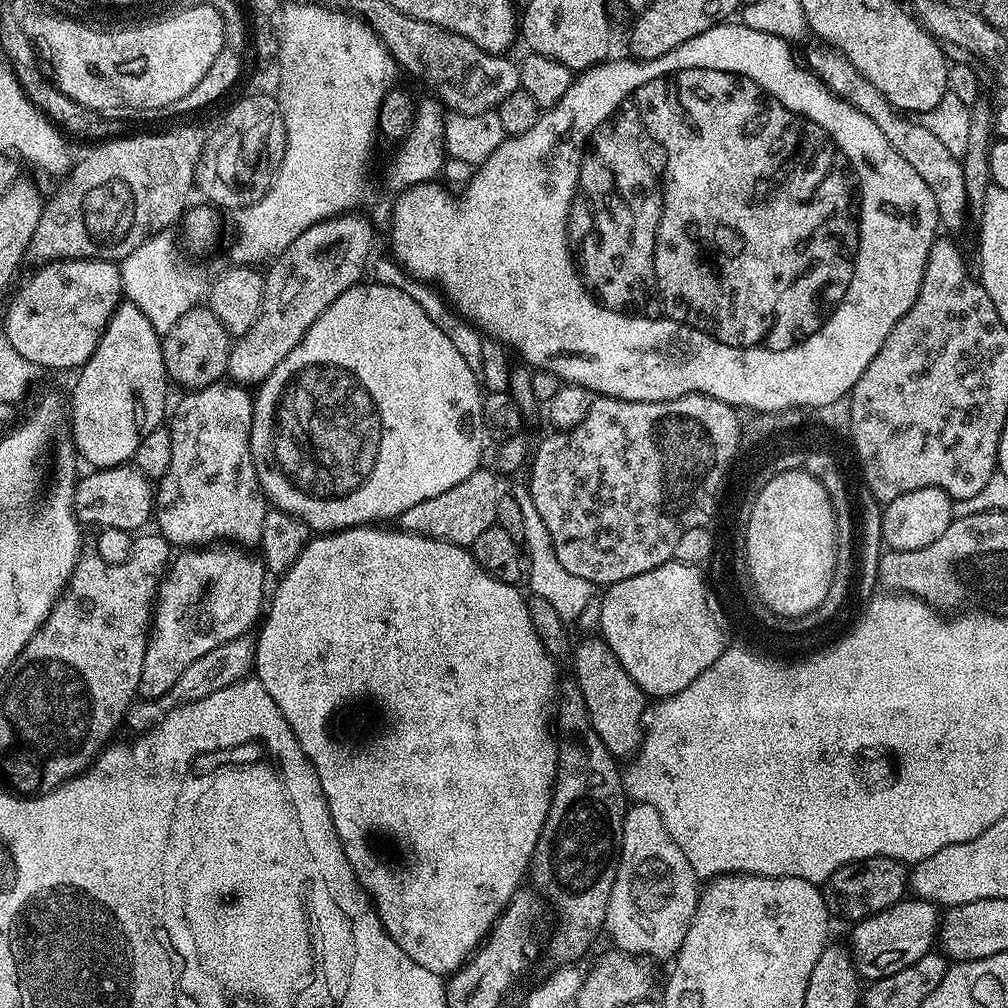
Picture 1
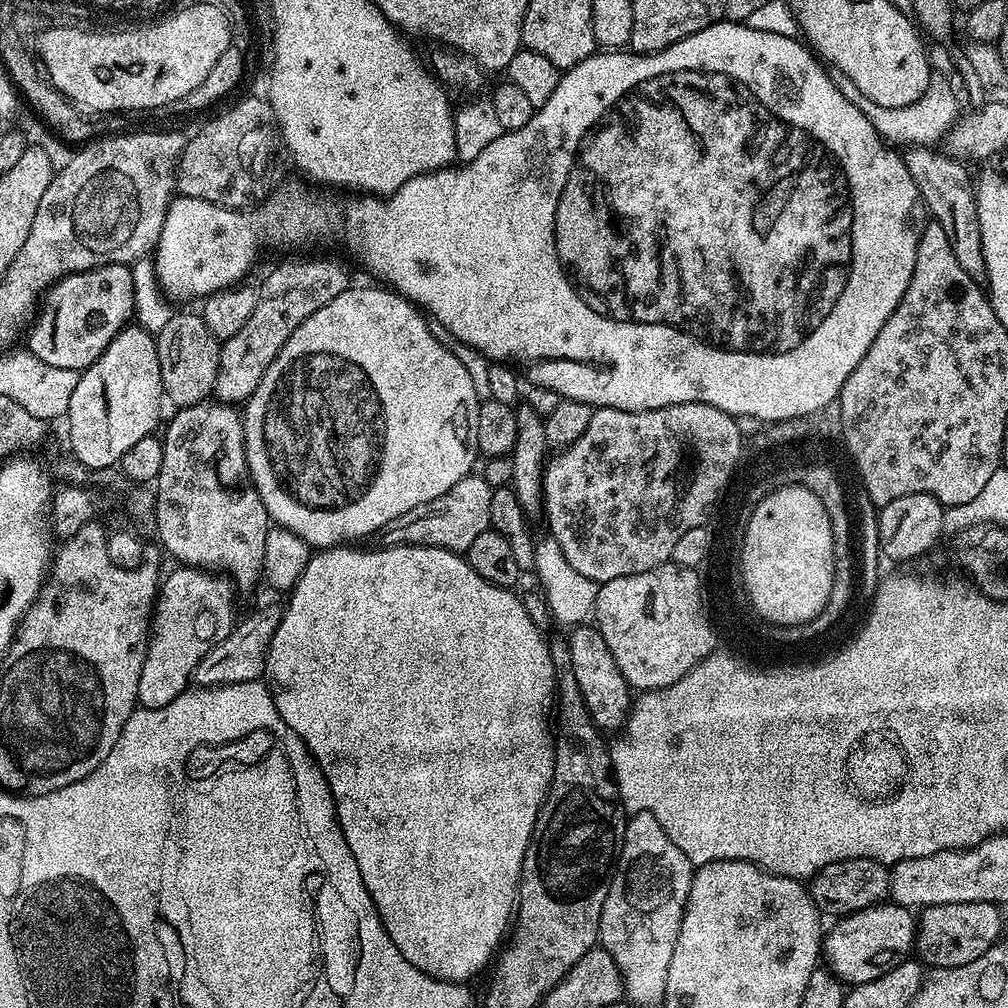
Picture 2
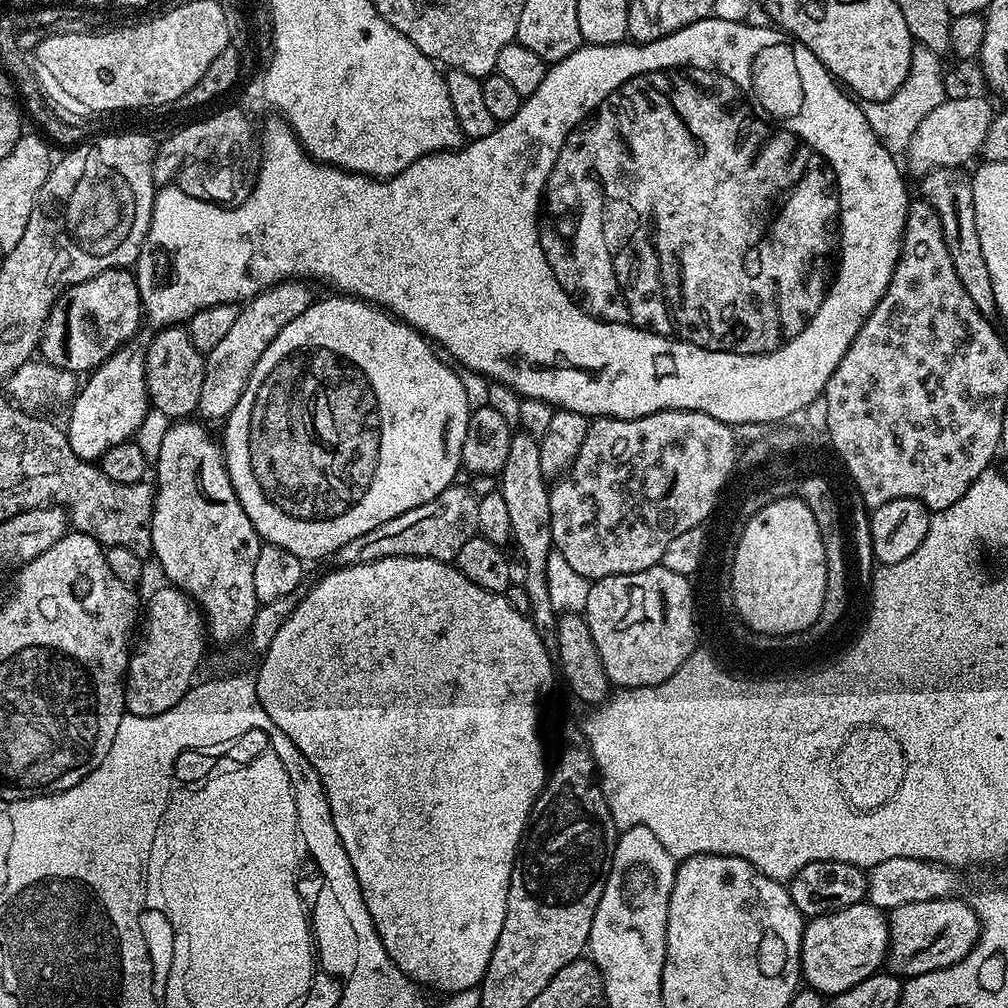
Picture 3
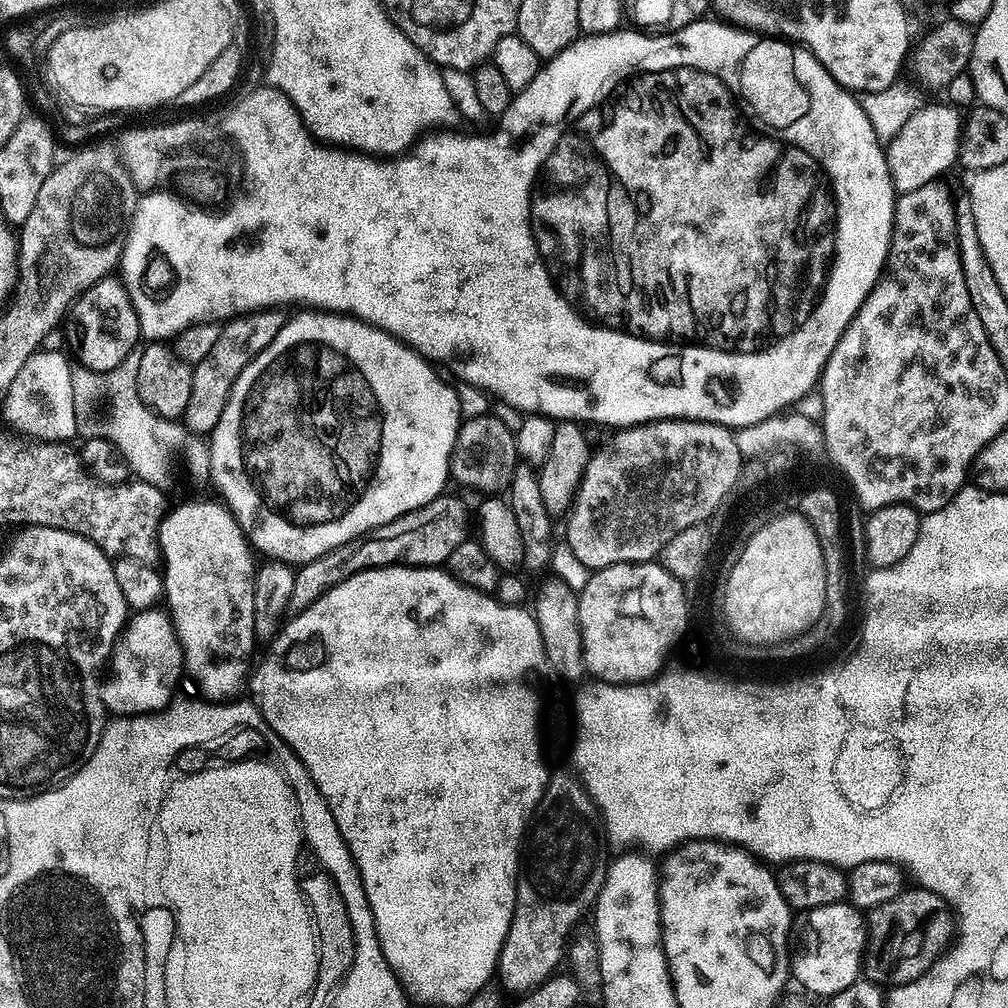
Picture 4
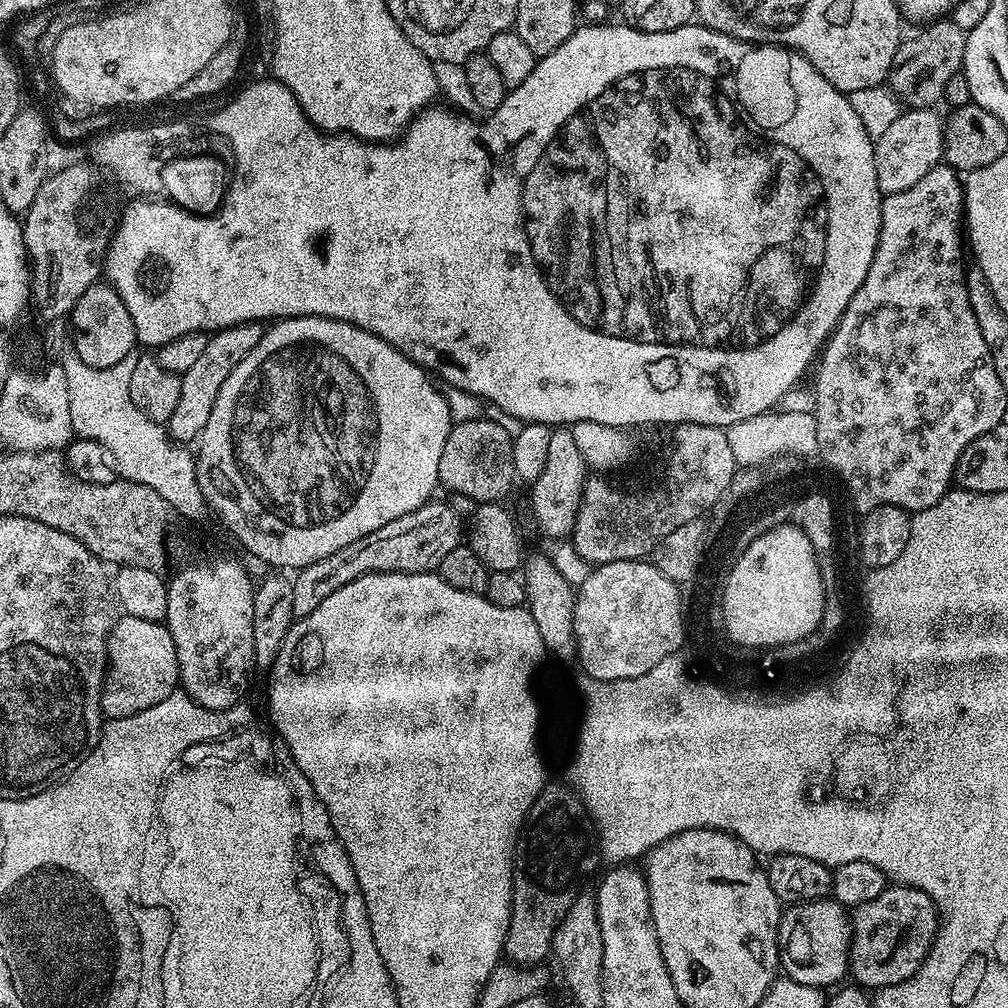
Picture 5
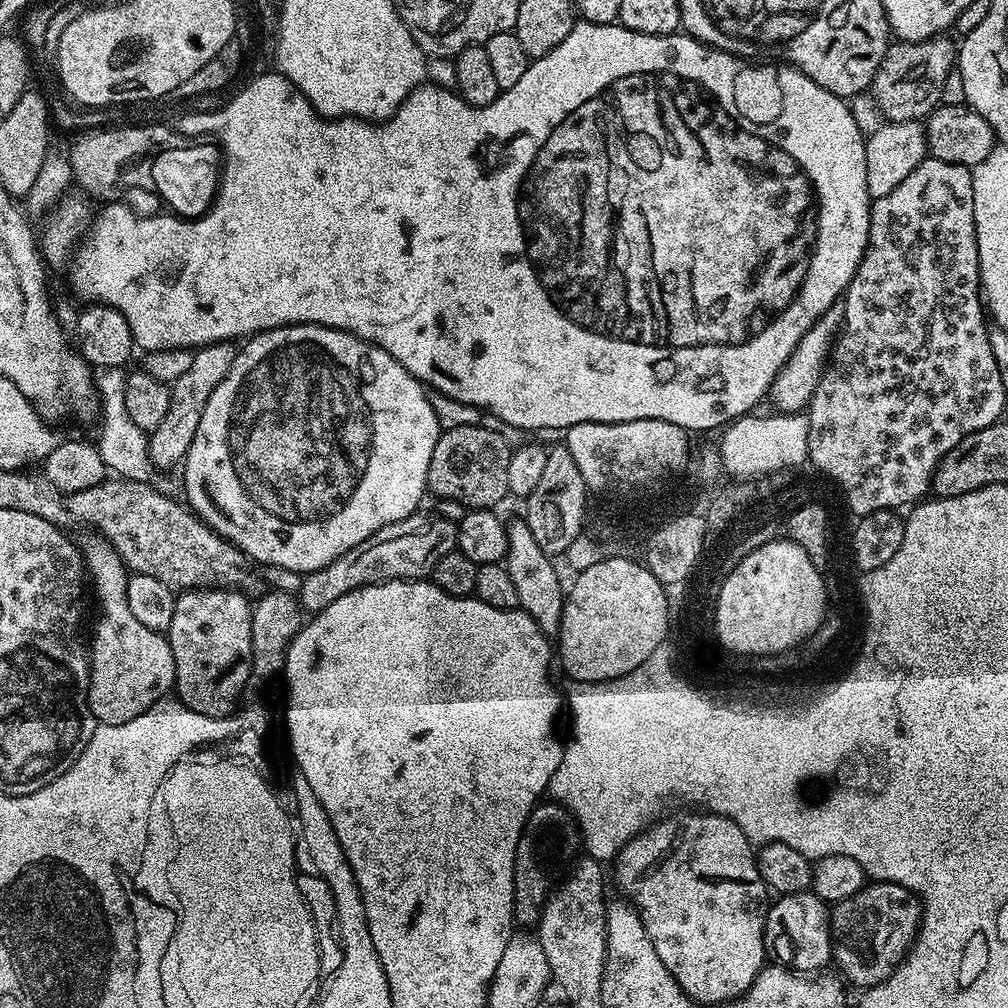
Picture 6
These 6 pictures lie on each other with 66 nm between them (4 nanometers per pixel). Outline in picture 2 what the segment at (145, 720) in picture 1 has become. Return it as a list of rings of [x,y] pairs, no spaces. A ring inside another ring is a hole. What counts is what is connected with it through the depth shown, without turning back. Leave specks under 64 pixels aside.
[[[279,603],[266,604],[254,609],[228,636],[222,636],[213,643],[195,667],[193,683],[197,687],[220,687],[261,679],[265,673],[269,644],[281,621],[282,612],[283,607]]]

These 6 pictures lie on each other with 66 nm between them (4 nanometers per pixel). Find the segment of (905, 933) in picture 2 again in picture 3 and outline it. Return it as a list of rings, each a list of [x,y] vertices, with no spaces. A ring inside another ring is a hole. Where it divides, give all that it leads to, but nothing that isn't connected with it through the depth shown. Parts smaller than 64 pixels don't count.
[[[867,902],[855,904],[846,910],[828,912],[825,916],[813,916],[804,925],[804,937],[800,943],[802,976],[809,989],[821,994],[845,992],[850,990],[850,986],[858,986],[858,982],[877,975],[881,971],[887,955],[888,921],[885,913]]]

